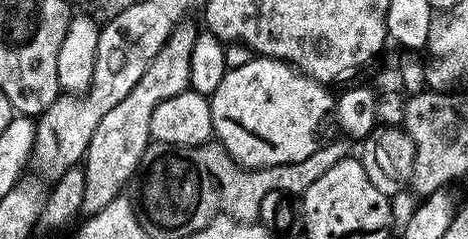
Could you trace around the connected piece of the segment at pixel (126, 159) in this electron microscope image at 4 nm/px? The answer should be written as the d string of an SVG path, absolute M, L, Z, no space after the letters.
M186 19L180 21L167 35L167 43L159 47L159 55L151 59L147 71L143 71L143 79L131 87L131 91L123 98L116 107L111 107L107 115L99 122L99 127L91 135L91 143L87 147L83 158L83 168L85 170L85 204L83 206L86 214L92 215L103 211L107 203L111 203L116 197L122 196L130 188L133 176L137 173L139 163L143 159L143 151L151 144L151 115L155 112L155 107L163 103L163 99L171 99L171 95L179 95L184 89L189 88L191 79L191 50L195 48L195 39L197 38L198 26L192 25L192 20Z

